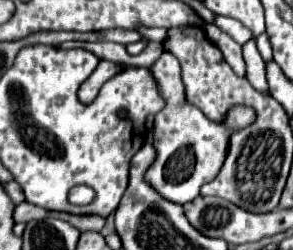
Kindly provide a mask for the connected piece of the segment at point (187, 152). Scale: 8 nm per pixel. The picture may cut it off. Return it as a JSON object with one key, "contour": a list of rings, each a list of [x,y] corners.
{"contour":[[[163,52],[149,70],[161,86],[161,96],[167,100],[167,106],[155,116],[157,160],[153,162],[145,178],[163,198],[185,204],[189,200],[195,200],[199,196],[199,188],[219,174],[225,162],[225,154],[229,152],[229,138],[237,130],[253,124],[255,110],[251,106],[233,106],[229,108],[229,114],[225,114],[225,120],[213,122],[199,108],[185,102],[183,82],[179,76],[181,68],[179,60],[173,54]]]}

